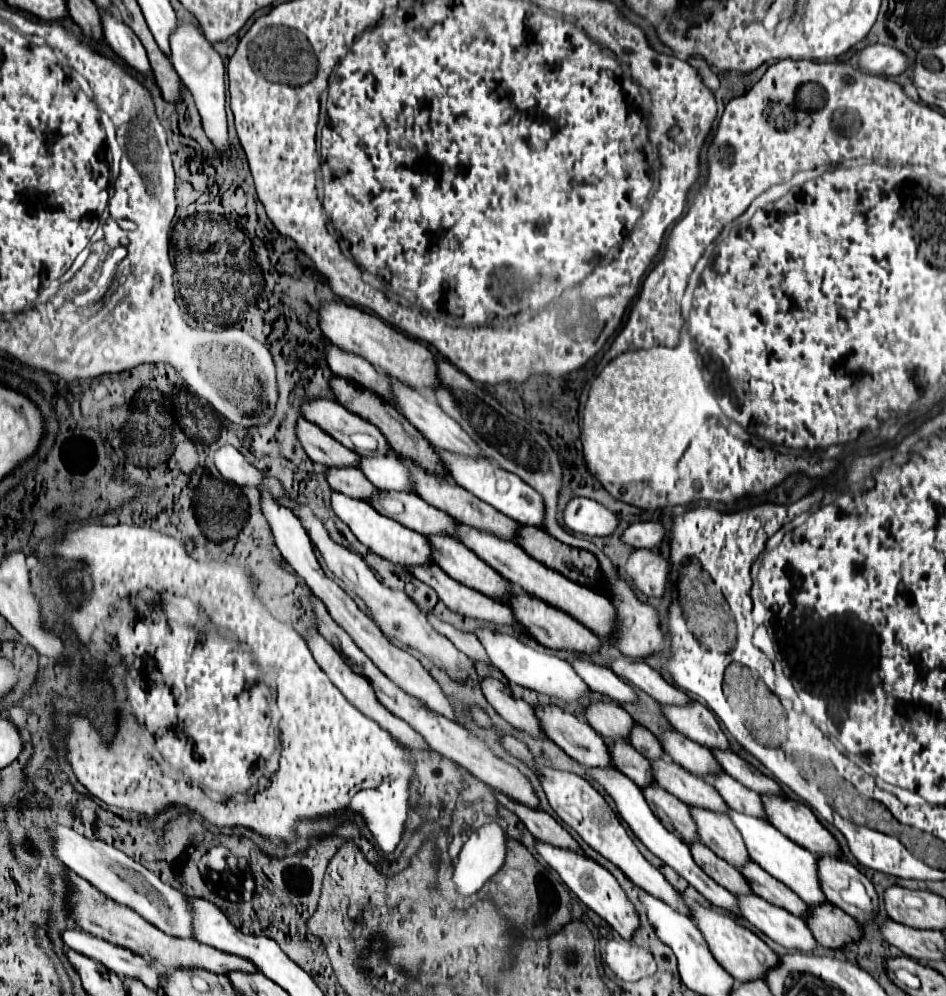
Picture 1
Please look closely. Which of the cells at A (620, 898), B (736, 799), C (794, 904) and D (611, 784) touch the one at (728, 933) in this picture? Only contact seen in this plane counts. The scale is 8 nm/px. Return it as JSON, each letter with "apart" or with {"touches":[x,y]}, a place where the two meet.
{"A":"apart","B":"apart","C":"apart","D":{"touches":[724,911]}}

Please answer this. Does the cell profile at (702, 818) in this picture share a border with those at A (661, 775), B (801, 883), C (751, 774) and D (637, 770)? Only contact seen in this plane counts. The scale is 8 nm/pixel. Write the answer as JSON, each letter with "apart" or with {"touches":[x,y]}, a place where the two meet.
{"A":{"touches":[709,809]},"B":{"touches":[740,835]},"C":"apart","D":"apart"}

